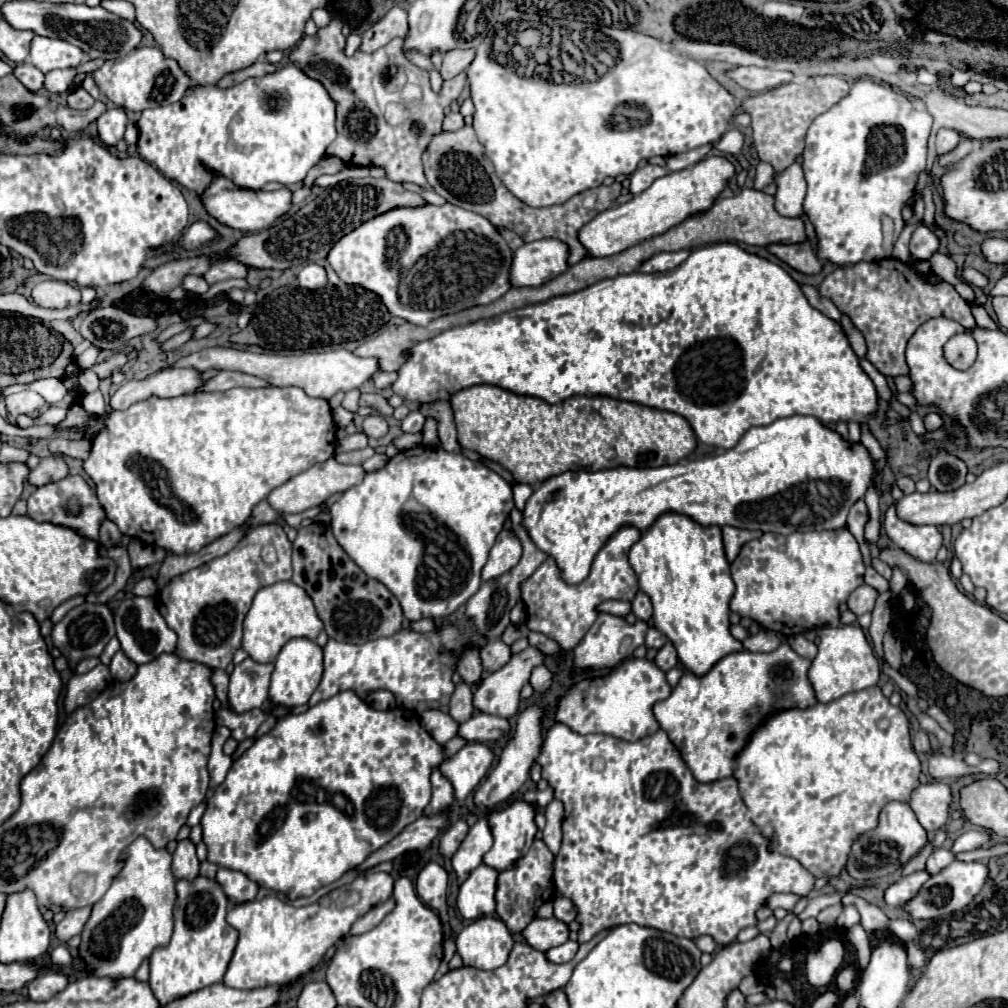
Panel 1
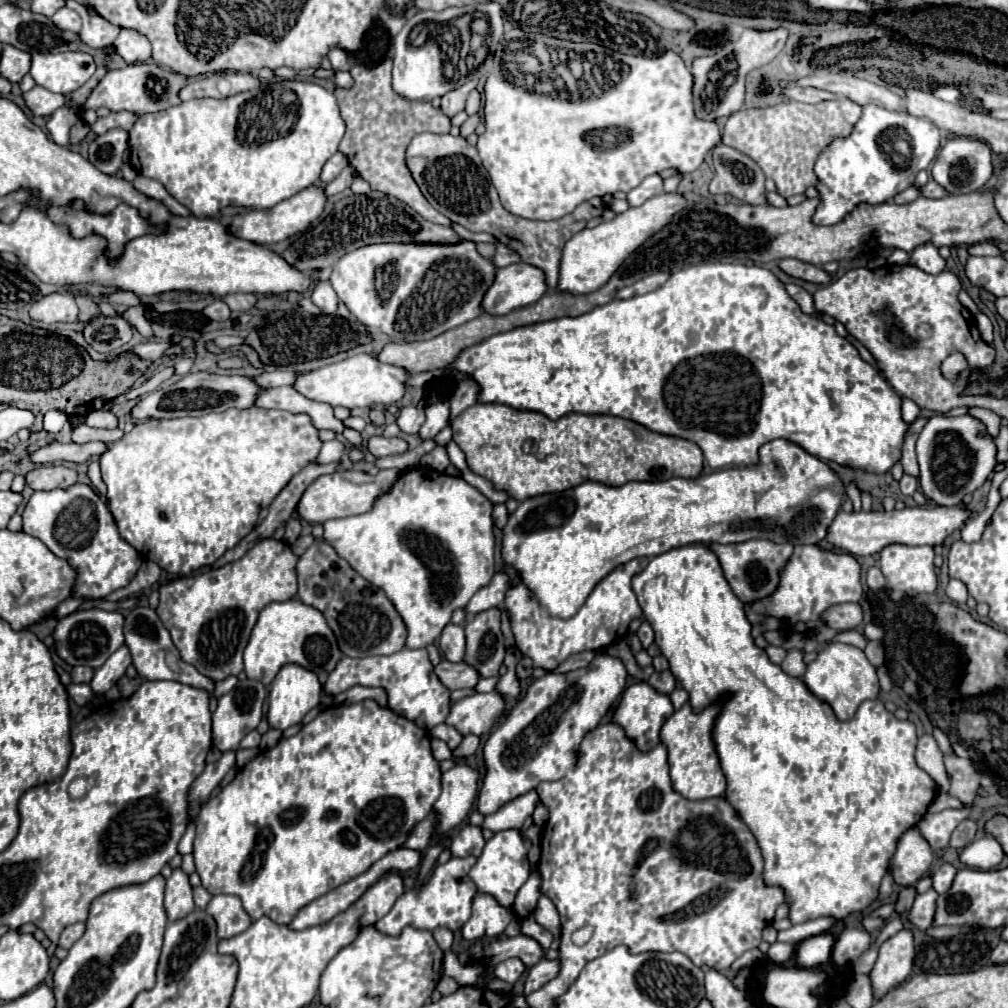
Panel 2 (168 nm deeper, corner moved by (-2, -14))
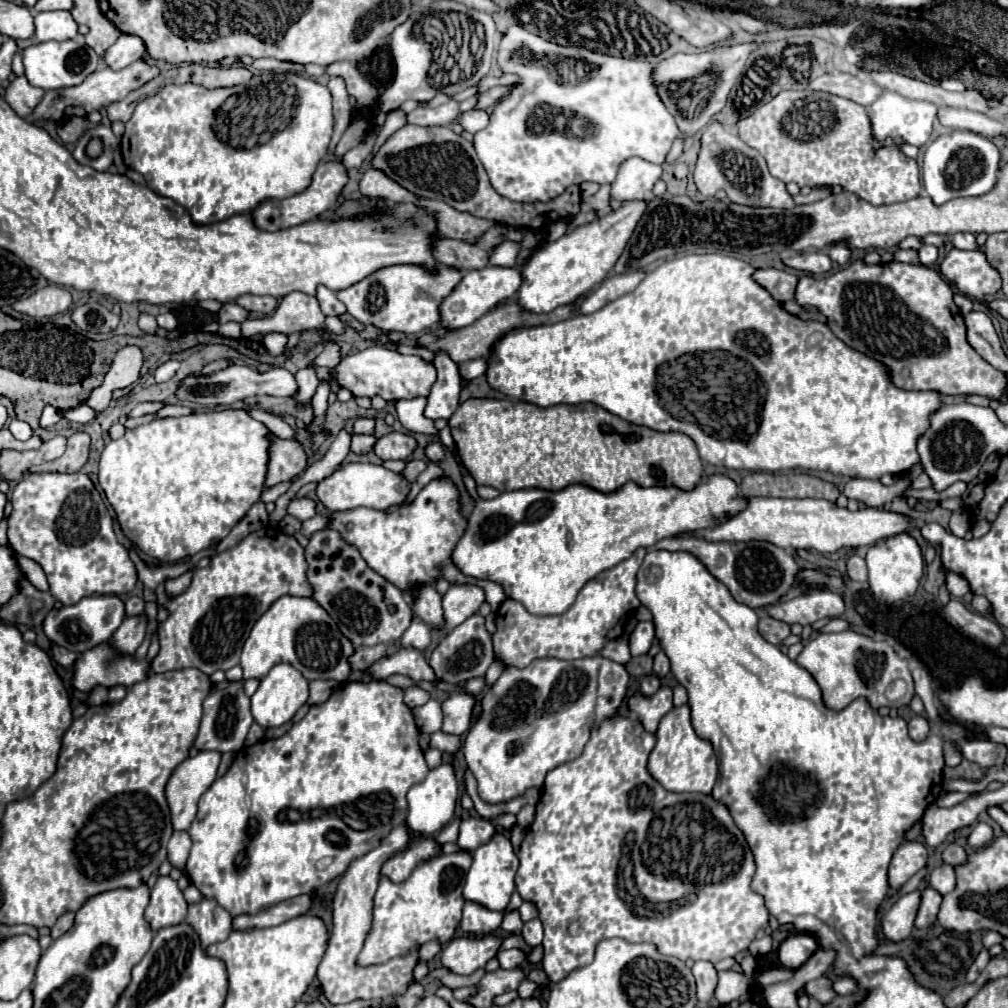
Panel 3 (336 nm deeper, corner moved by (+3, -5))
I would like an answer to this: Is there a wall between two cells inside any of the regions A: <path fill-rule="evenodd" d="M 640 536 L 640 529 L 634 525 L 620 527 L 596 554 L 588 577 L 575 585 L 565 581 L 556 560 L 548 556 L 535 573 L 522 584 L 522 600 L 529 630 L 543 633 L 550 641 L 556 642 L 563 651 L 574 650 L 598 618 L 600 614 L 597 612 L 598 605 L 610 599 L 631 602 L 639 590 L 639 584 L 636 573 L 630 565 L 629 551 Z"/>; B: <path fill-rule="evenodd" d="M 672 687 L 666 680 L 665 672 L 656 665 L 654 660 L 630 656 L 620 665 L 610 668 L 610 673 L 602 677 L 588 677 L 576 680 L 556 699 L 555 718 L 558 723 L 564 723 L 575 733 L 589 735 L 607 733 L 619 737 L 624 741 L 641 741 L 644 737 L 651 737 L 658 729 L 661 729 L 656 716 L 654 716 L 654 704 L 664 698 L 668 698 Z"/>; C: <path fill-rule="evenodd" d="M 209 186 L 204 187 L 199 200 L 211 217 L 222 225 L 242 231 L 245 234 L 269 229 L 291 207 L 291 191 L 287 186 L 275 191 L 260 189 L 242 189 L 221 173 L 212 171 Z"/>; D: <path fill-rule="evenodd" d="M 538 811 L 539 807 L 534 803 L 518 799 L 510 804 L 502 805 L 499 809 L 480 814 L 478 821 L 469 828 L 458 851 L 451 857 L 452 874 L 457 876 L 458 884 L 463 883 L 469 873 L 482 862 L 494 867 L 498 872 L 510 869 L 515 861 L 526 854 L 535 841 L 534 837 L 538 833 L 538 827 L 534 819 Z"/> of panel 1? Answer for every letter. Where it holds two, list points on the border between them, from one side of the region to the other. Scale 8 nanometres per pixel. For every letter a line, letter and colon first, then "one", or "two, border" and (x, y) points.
A: one
B: one
C: one
D: two, border (485, 814), (493, 840), (491, 847), (483, 855), (483, 861)

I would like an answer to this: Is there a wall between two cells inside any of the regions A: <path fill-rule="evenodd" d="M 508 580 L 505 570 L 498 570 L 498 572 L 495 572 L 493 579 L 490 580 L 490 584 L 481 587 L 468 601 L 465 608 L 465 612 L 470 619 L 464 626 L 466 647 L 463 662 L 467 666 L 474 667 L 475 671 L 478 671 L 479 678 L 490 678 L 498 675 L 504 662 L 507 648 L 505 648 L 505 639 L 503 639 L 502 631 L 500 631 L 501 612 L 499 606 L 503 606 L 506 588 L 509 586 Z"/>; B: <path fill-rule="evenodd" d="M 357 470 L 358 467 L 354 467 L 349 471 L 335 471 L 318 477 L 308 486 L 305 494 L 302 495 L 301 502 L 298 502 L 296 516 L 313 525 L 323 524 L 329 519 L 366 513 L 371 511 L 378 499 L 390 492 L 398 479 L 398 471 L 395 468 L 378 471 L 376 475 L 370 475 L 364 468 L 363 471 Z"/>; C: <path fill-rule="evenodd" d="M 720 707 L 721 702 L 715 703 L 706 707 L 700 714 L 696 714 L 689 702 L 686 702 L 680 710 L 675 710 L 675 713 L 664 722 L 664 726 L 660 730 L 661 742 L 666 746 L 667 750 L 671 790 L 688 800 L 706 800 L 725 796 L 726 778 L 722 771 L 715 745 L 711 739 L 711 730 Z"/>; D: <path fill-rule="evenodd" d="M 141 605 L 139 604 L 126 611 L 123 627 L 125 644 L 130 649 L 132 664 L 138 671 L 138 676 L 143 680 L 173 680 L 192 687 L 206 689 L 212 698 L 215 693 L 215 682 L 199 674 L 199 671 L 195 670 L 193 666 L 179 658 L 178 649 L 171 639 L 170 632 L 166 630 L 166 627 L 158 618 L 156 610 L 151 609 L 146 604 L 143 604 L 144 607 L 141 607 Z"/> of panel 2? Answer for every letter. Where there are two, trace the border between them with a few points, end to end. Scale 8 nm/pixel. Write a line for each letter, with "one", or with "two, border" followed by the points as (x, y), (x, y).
A: two, border (498, 608), (488, 608), (469, 617)
B: one
C: one
D: one

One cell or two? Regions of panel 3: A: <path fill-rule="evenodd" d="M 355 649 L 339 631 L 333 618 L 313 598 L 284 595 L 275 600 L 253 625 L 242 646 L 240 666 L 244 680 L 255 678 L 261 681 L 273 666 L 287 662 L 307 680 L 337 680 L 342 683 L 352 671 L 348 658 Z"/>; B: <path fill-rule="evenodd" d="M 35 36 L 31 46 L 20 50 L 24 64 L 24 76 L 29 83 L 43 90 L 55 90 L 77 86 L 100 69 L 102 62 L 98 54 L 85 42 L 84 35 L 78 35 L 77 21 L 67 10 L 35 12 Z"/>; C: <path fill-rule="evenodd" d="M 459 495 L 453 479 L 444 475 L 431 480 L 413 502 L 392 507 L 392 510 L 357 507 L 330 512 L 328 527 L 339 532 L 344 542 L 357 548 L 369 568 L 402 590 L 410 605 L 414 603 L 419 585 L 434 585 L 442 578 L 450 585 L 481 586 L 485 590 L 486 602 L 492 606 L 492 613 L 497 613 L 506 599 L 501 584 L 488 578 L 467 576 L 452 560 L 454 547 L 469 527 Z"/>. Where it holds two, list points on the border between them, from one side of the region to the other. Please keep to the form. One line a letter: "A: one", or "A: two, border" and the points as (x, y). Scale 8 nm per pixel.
A: one
B: two, border (77, 35), (63, 40), (35, 42)
C: one

